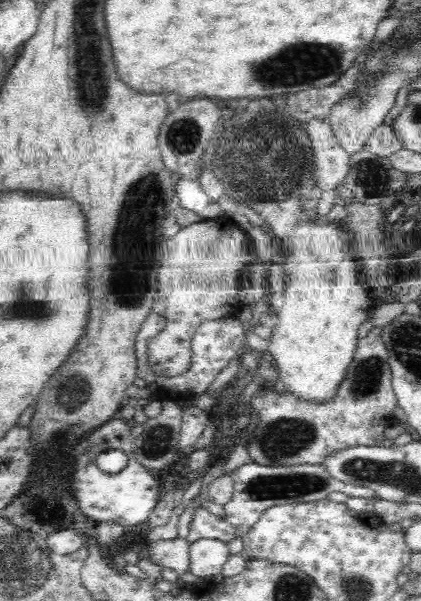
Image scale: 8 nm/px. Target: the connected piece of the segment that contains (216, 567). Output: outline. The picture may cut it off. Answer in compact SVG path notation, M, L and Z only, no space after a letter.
M201 539L189 547L190 571L201 582L209 582L212 576L220 574L226 560L230 558L228 543L212 539Z

